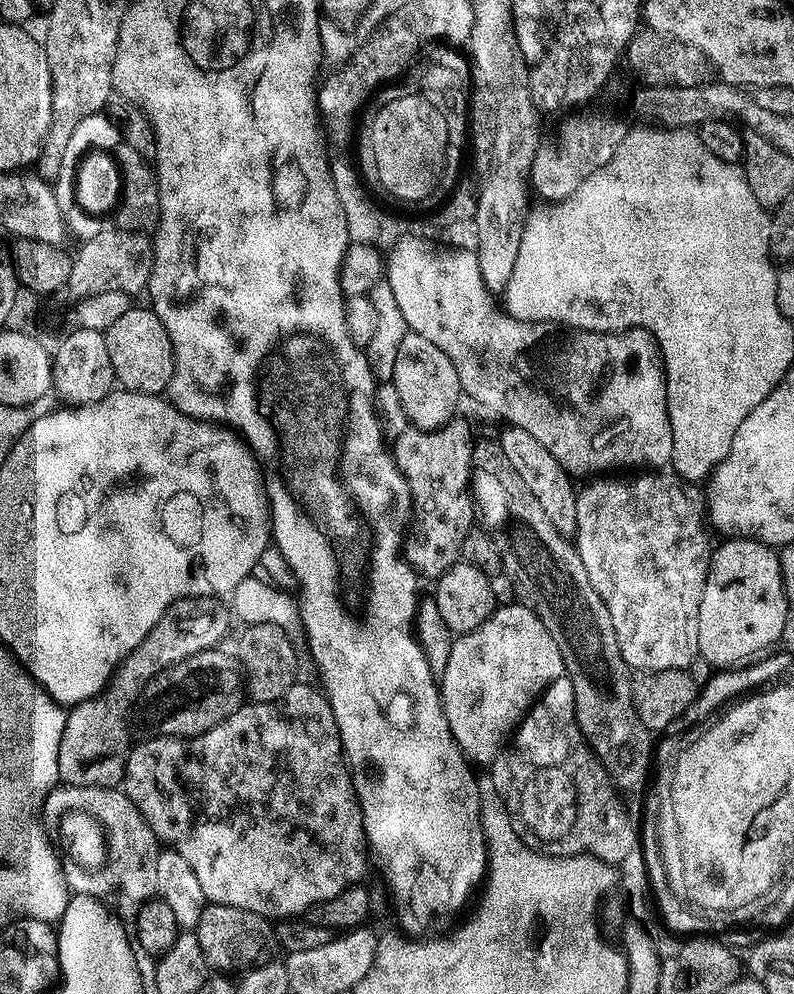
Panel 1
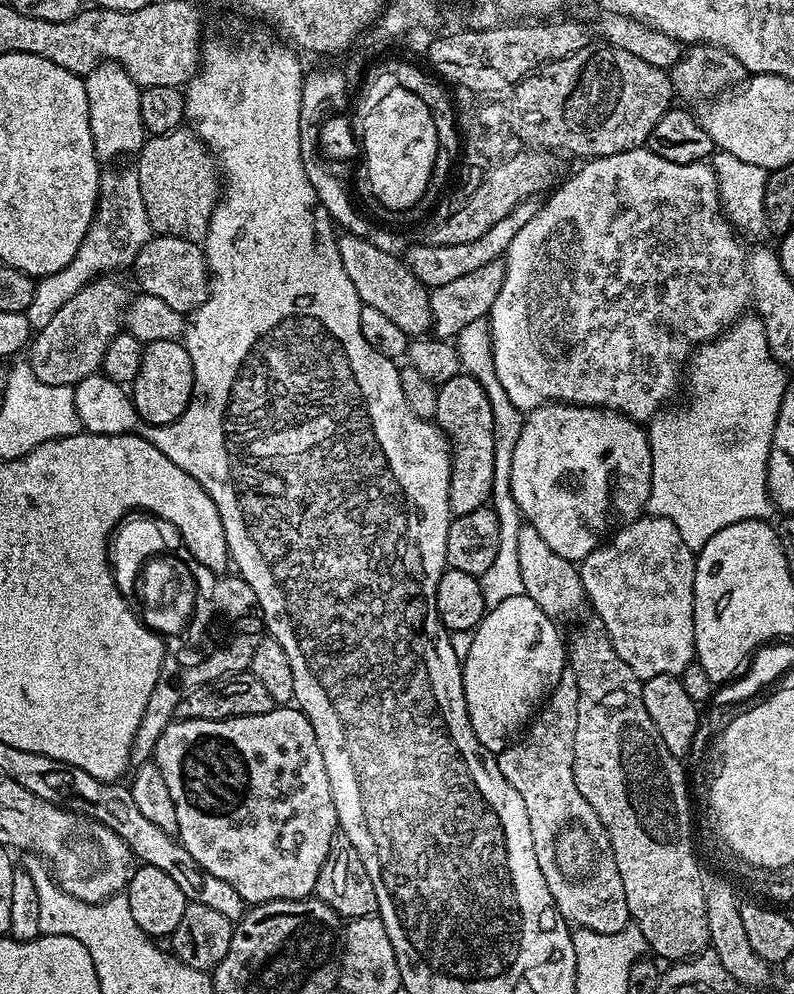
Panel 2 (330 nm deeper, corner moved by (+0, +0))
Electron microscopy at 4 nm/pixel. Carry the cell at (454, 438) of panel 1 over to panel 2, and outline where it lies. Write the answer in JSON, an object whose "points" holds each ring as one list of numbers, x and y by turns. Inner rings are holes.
{"points":[[467,374,450,378,450,382,439,385,436,392,437,412,434,422,448,437,448,446,452,453,450,510,453,516,470,514,470,510,483,508,491,501,491,483,494,482,494,413,490,408,486,390,474,377]]}

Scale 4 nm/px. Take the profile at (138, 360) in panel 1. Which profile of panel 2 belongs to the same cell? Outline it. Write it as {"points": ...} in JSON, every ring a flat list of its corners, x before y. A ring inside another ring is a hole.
{"points":[[163,340,144,345,142,366,138,366,138,378,130,385,133,406,139,419,145,424,169,424,186,410,192,401,194,390,194,366,190,354,180,340]]}

